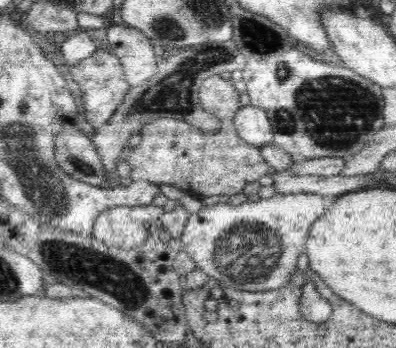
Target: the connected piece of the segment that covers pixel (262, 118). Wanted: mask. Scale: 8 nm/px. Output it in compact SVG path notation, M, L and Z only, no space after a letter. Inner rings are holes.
M252 105L242 106L235 113L233 124L237 135L252 146L266 146L273 143L273 133L266 110Z

